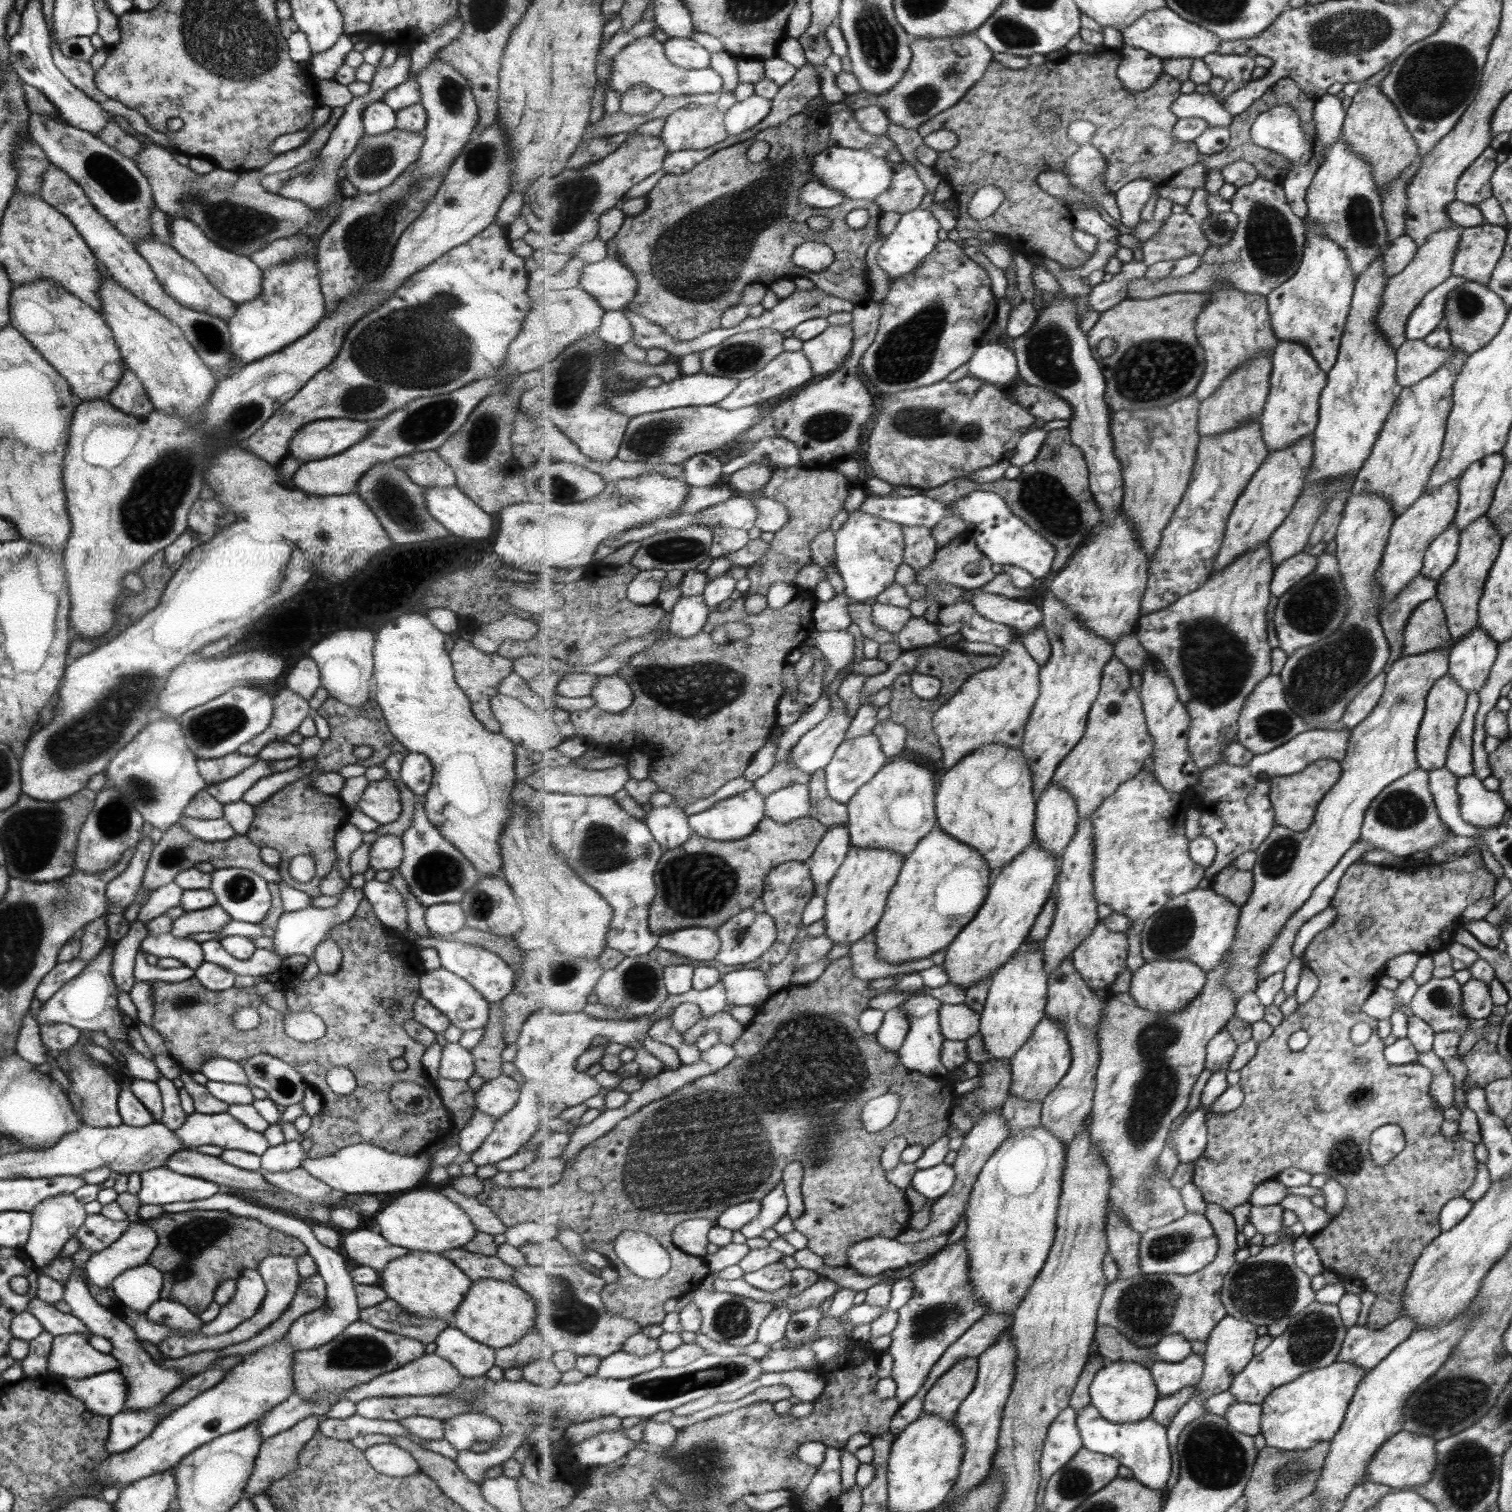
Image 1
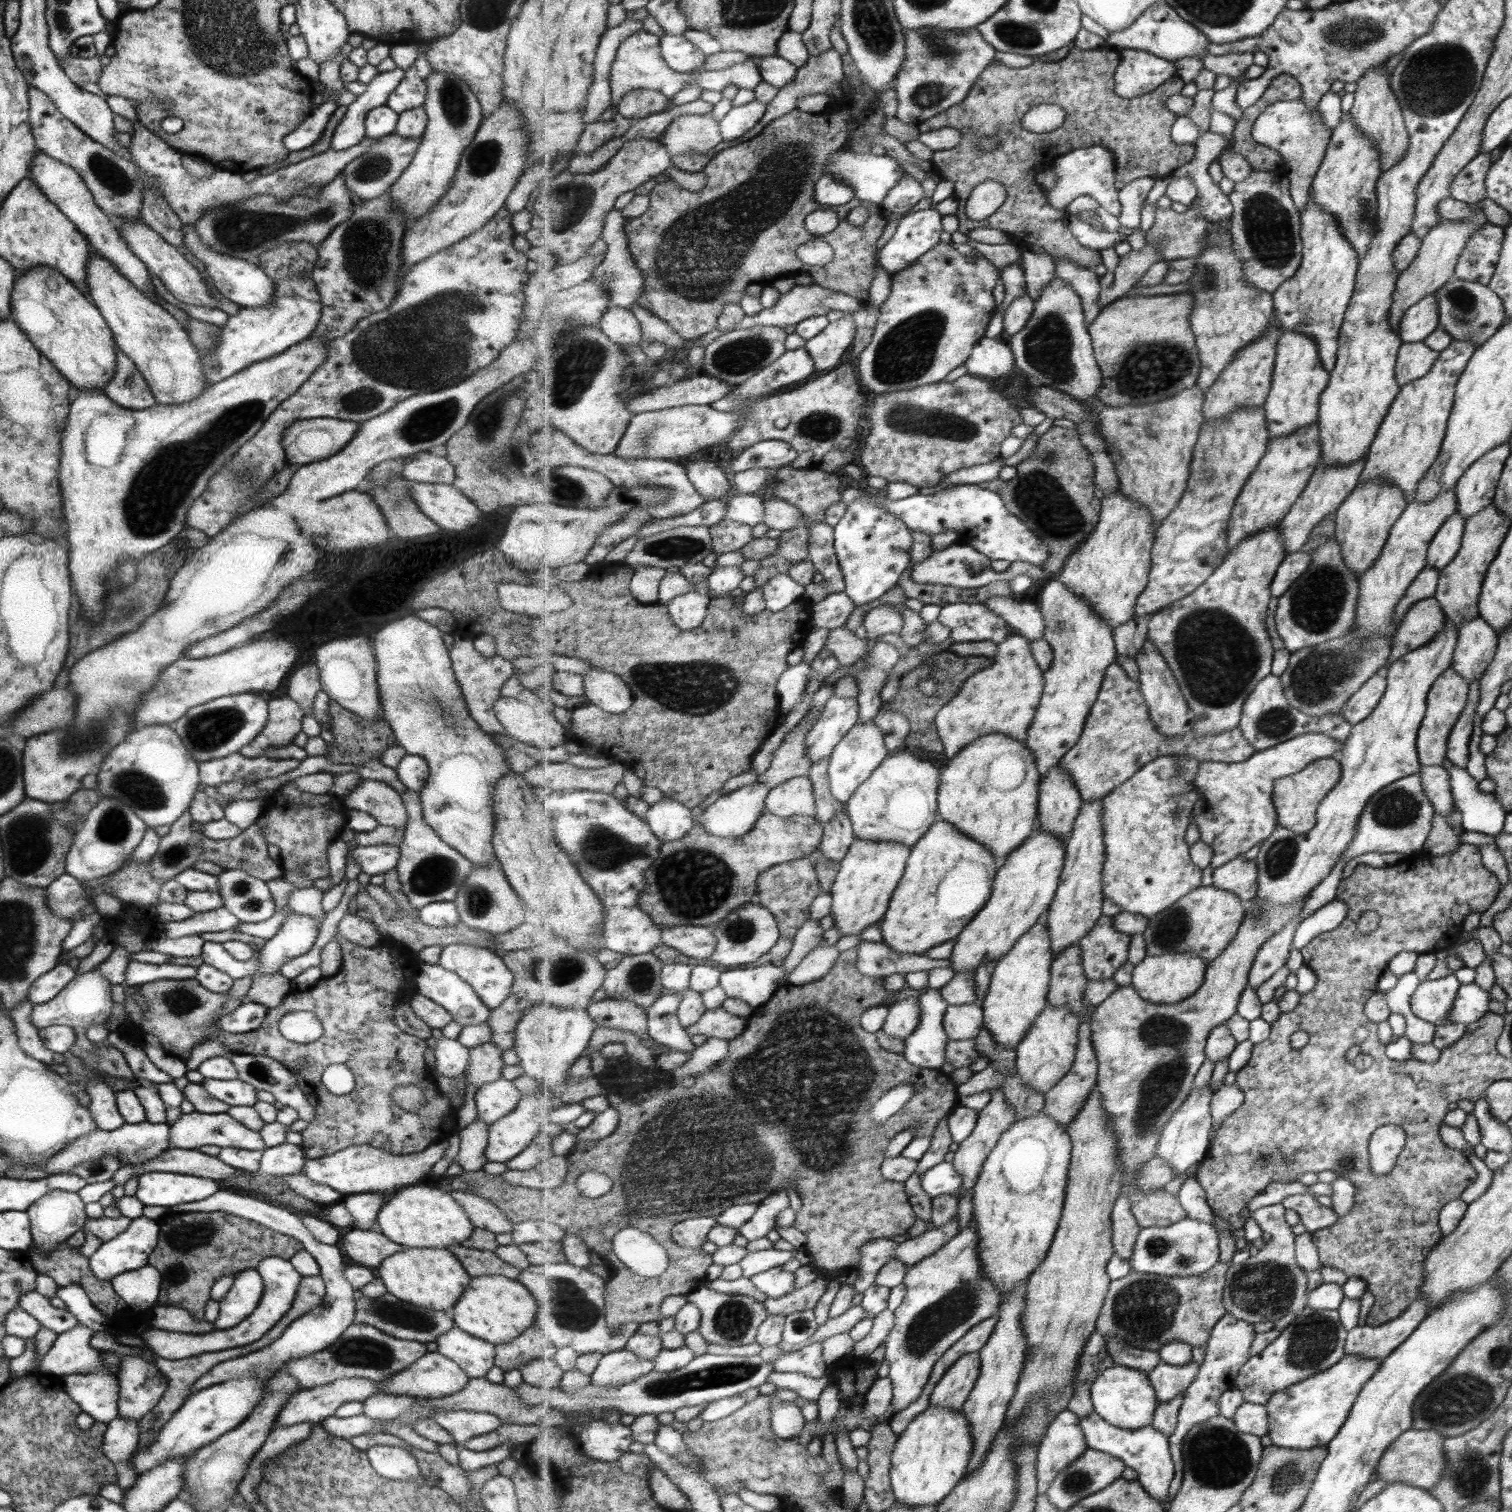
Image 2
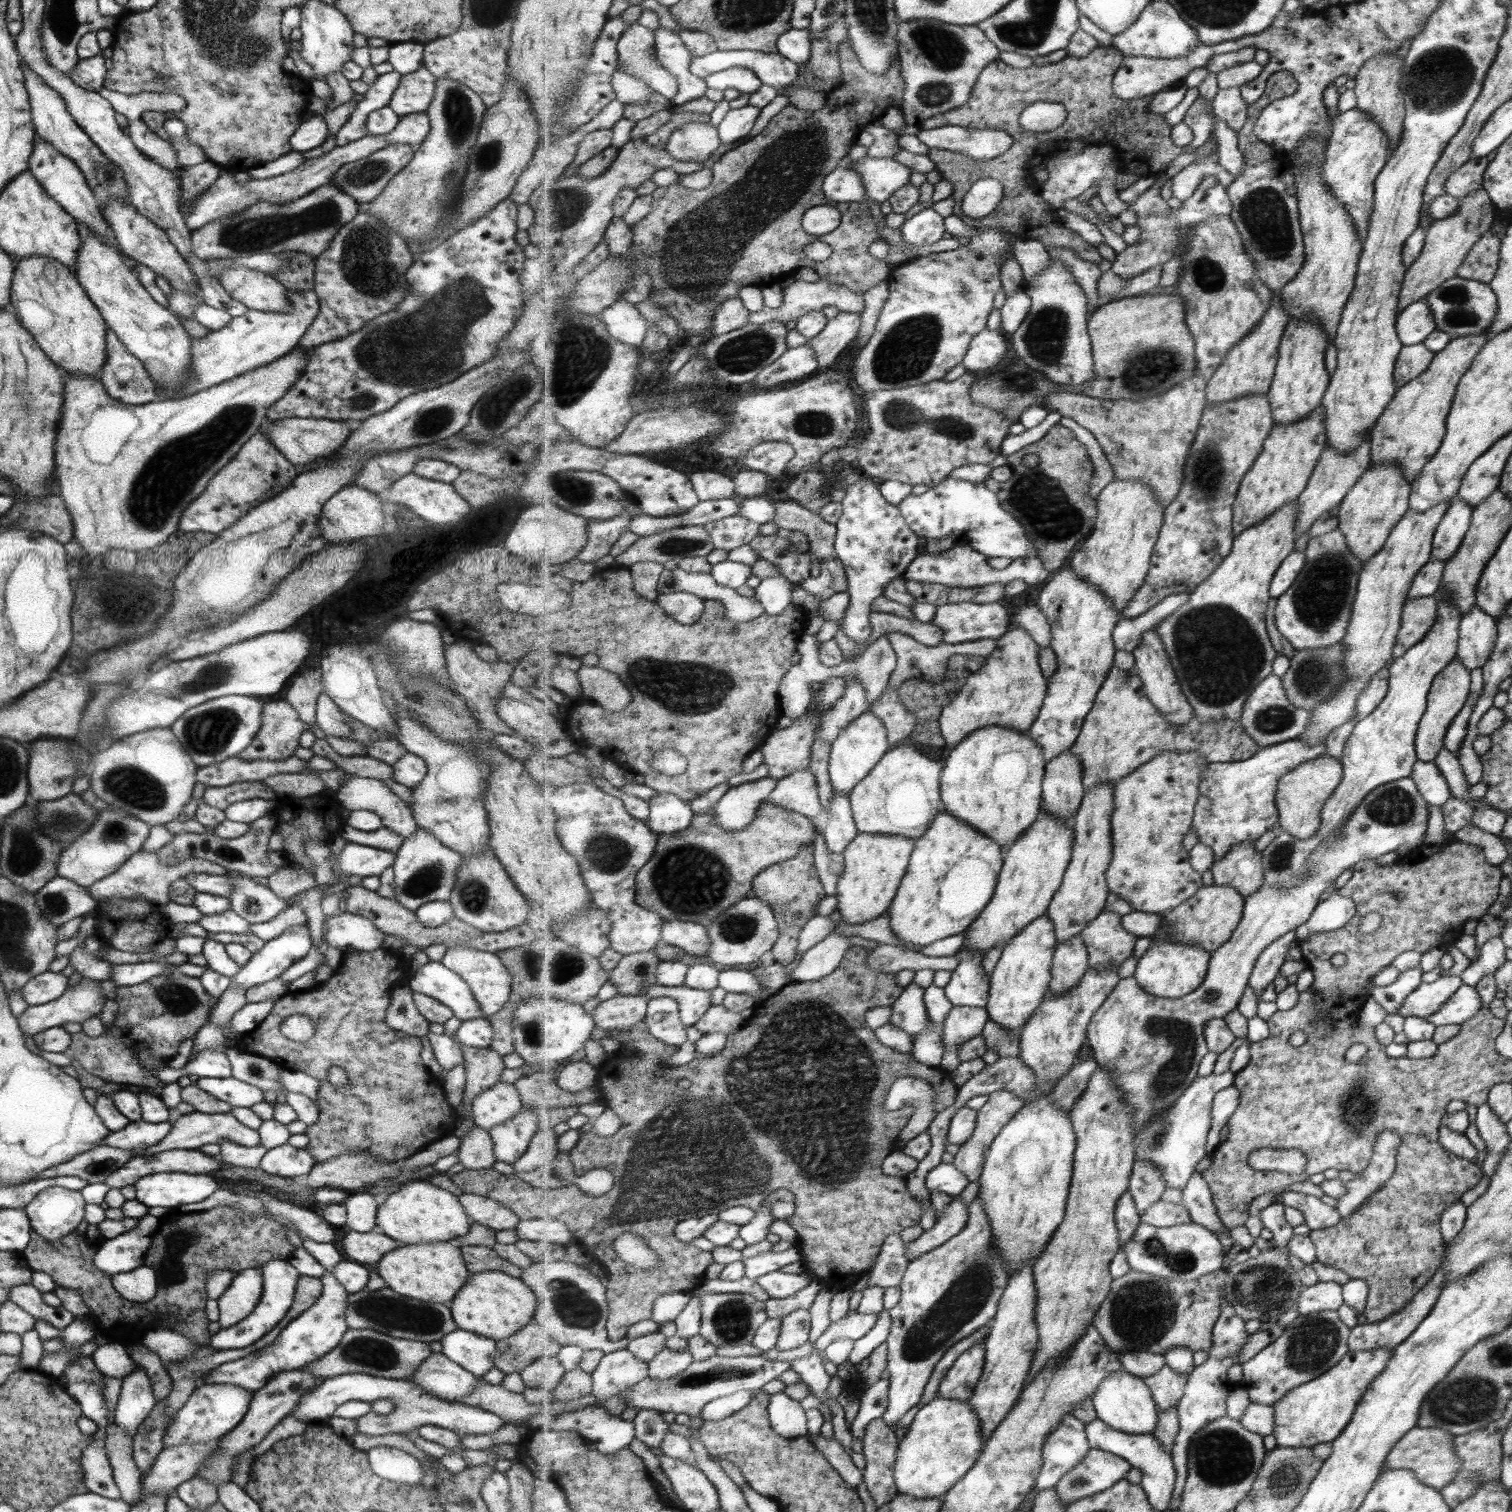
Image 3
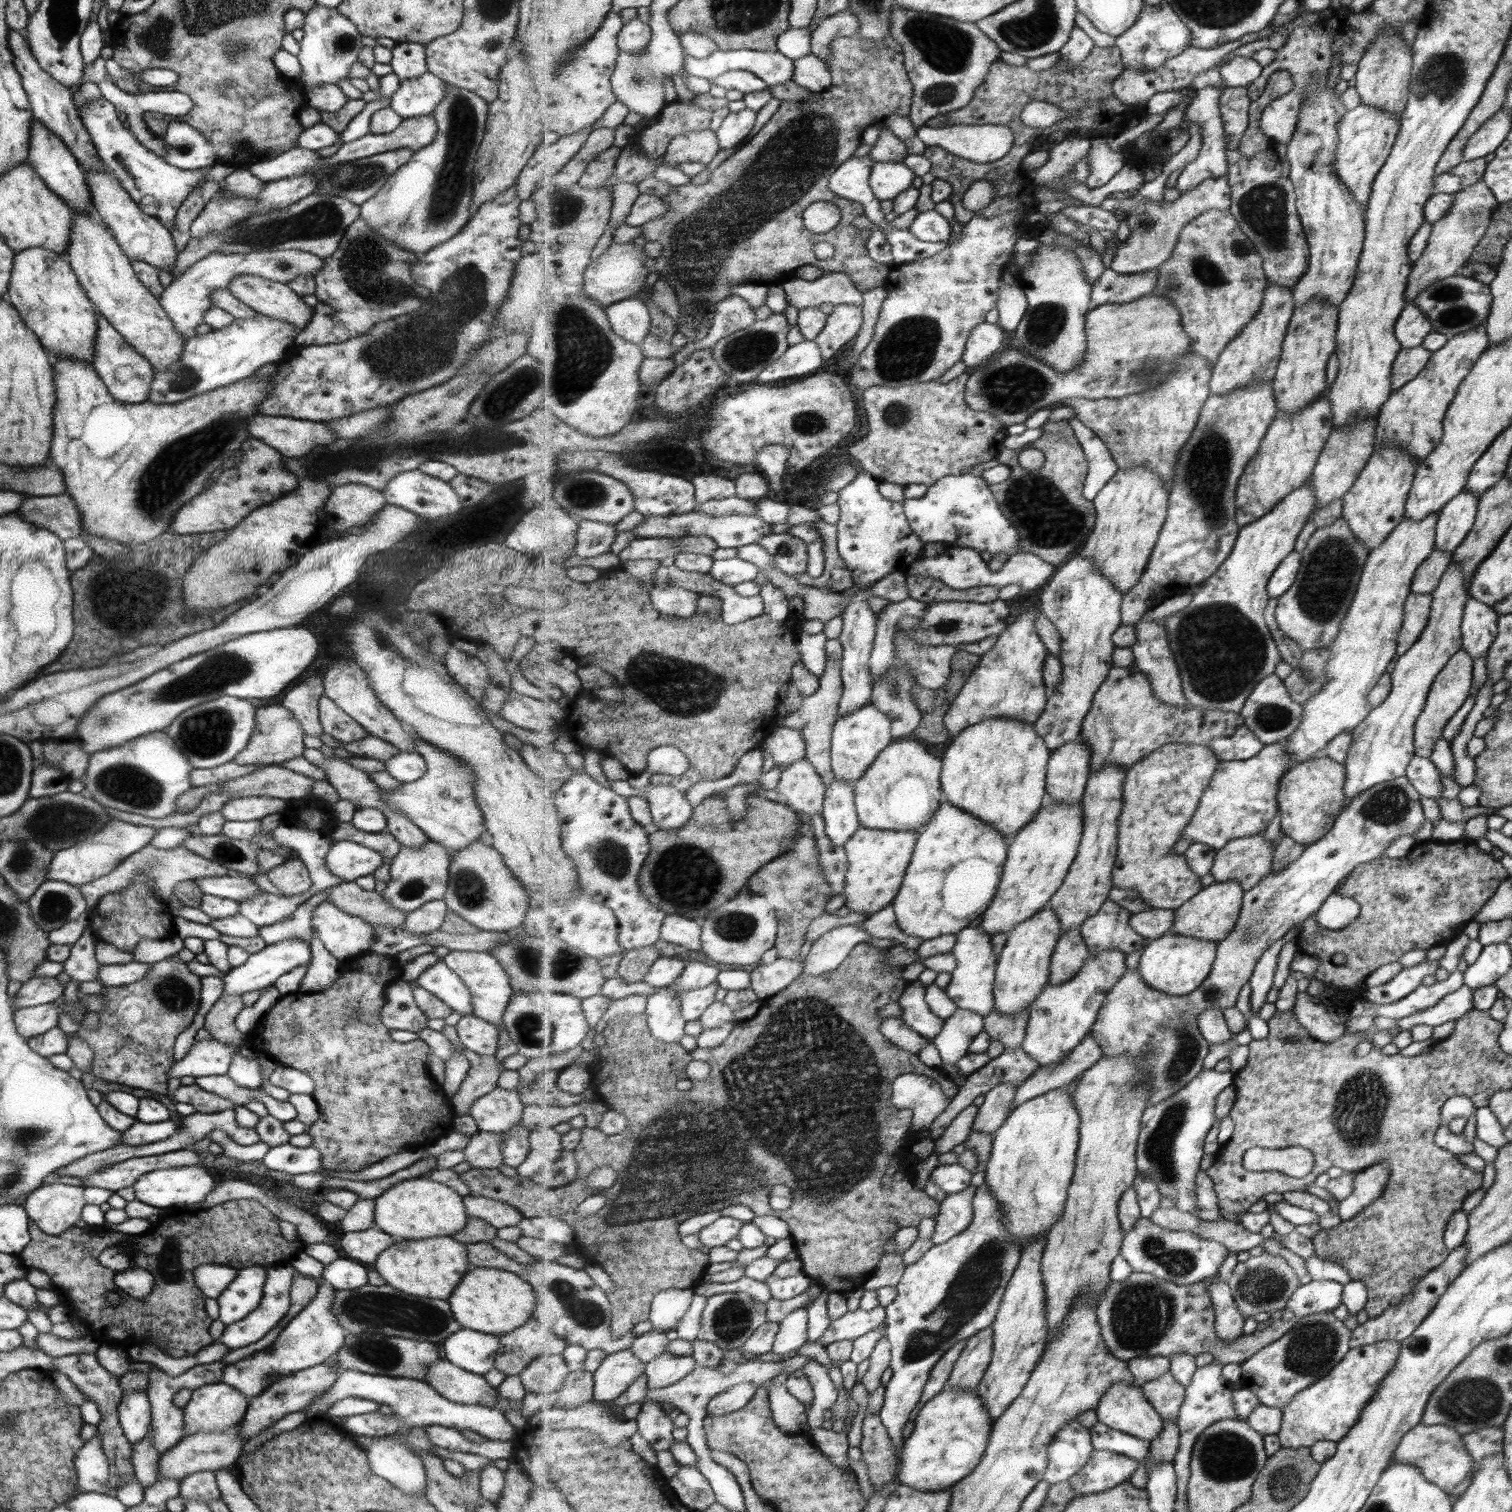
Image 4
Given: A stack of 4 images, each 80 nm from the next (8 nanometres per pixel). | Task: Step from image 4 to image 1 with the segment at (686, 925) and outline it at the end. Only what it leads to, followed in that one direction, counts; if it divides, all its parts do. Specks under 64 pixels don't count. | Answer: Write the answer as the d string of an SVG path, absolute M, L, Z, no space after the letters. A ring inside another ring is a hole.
M690 927L665 933L658 947L695 960L716 960L722 944L715 930Z

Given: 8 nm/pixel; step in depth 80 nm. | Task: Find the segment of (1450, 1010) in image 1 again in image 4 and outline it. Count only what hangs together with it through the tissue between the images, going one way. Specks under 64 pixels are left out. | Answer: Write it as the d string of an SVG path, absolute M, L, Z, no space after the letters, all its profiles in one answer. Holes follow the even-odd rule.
M1455 970L1450 972L1447 978L1434 981L1431 986L1417 986L1415 990L1395 1002L1390 1002L1389 1004L1371 1002L1370 1005L1375 1016L1385 1016L1385 1018L1397 1020L1433 1006L1445 994L1457 990L1461 985L1463 985L1462 972Z

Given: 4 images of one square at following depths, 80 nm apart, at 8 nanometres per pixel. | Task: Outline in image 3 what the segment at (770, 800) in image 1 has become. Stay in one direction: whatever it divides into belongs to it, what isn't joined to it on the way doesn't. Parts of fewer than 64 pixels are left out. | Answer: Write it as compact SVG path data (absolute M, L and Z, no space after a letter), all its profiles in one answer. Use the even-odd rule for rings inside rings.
M810 768L793 770L789 777L779 780L773 793L767 798L769 802L795 810L812 818L824 808L819 796L819 783Z

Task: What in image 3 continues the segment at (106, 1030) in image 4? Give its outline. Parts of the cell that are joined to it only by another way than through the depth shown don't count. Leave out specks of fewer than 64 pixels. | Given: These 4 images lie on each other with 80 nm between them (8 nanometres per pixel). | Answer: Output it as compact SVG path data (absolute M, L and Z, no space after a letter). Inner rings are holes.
M166 969L159 976L141 984L118 987L114 1001L118 1009L113 1025L105 1026L104 1033L97 1037L88 1037L81 1030L73 1031L70 1035L71 1042L67 1053L71 1059L77 1060L89 1074L98 1076L101 1080L116 1084L151 1087L157 1091L164 1084L150 1074L165 1068L166 1062L176 1053L179 1045L184 1040L193 1038L198 1028L208 1023L216 998L205 992L198 978L186 977L177 971L171 973L169 969Z

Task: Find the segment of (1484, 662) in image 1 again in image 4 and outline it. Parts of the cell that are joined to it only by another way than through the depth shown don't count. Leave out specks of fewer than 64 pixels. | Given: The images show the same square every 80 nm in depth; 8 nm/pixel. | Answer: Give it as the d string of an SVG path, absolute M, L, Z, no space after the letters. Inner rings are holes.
M1470 596L1467 597L1462 611L1460 649L1471 658L1483 657L1496 635L1498 615L1490 606Z

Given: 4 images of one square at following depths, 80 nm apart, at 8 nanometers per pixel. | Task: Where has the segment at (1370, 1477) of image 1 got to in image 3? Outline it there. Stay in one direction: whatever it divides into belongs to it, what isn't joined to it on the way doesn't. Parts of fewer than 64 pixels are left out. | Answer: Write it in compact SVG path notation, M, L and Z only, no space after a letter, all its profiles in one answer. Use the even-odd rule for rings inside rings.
M1437 1427L1410 1428L1390 1450L1383 1464L1383 1470L1410 1470L1419 1482L1433 1489L1442 1489L1458 1473L1461 1461L1454 1453L1452 1438L1454 1435L1447 1429Z

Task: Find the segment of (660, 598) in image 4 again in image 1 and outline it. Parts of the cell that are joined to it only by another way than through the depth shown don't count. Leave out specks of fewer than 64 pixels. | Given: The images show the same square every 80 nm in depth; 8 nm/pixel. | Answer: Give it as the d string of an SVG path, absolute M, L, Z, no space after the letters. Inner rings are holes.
M703 594L681 597L673 609L670 632L681 639L689 639L703 630L710 613Z

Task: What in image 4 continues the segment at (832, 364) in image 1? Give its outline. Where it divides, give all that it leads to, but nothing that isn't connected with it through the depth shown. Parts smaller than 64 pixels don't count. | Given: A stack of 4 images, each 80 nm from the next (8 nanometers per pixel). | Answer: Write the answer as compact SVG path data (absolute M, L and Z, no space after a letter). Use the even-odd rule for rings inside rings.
M849 304L835 306L835 311L828 315L825 328L814 340L825 361L833 358L849 340L858 336L863 321L862 307Z

